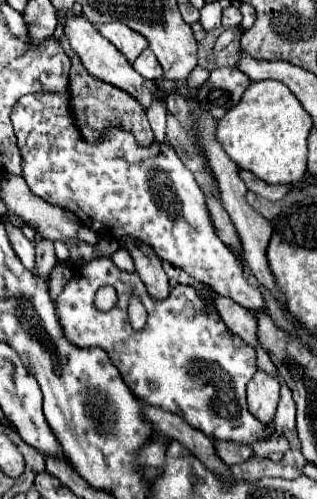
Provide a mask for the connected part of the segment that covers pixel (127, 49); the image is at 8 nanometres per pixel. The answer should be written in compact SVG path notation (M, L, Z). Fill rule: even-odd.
M112 22L112 24L102 24L98 26L100 34L110 40L130 62L134 62L138 58L138 54L148 46L146 38L142 38L142 34L130 30L128 26L120 24L120 22Z

